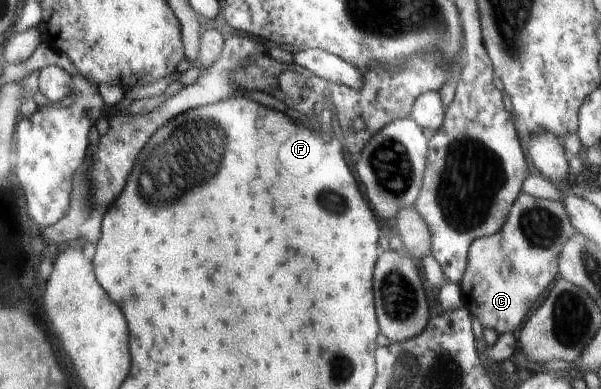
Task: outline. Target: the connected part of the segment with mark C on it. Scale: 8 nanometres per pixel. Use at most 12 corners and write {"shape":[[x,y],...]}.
{"shape":[[520,193],[459,282],[482,326],[516,332],[576,232],[560,201]]}

